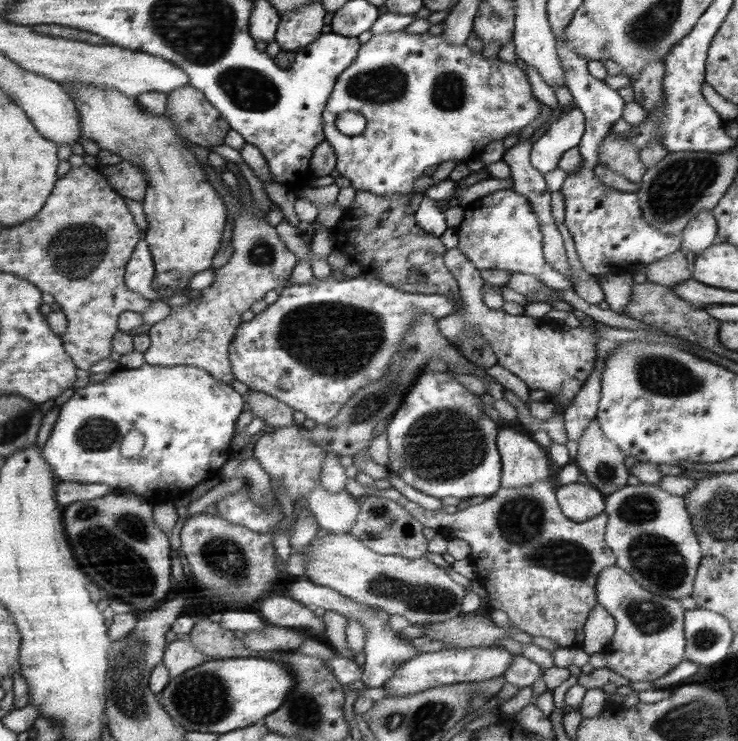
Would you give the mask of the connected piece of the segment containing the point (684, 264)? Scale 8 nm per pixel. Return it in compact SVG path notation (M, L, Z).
M682 250L645 267L647 280L665 287L673 287L692 278L687 256Z

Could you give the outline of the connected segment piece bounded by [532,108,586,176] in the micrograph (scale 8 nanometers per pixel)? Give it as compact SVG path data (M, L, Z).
M576 108L560 112L534 137L532 164L543 176L558 168L566 150L576 148L585 132L585 116Z

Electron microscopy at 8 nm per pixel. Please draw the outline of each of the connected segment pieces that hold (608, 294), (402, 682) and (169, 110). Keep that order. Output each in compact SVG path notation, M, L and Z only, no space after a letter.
M629 273L594 274L593 278L599 282L609 308L614 312L623 313L630 302L632 284L634 284L633 275Z
M502 647L445 649L418 654L412 660L406 661L404 666L400 666L394 676L386 682L386 697L414 695L433 687L444 687L454 683L484 682L490 678L502 678L510 668L509 662L512 658L514 655Z
M197 88L168 93L165 114L174 120L179 134L211 151L225 144L230 124Z

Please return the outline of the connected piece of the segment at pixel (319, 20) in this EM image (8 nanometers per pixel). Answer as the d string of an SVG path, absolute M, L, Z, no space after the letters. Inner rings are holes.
M321 1L283 14L275 34L281 50L298 53L320 38L326 14Z

